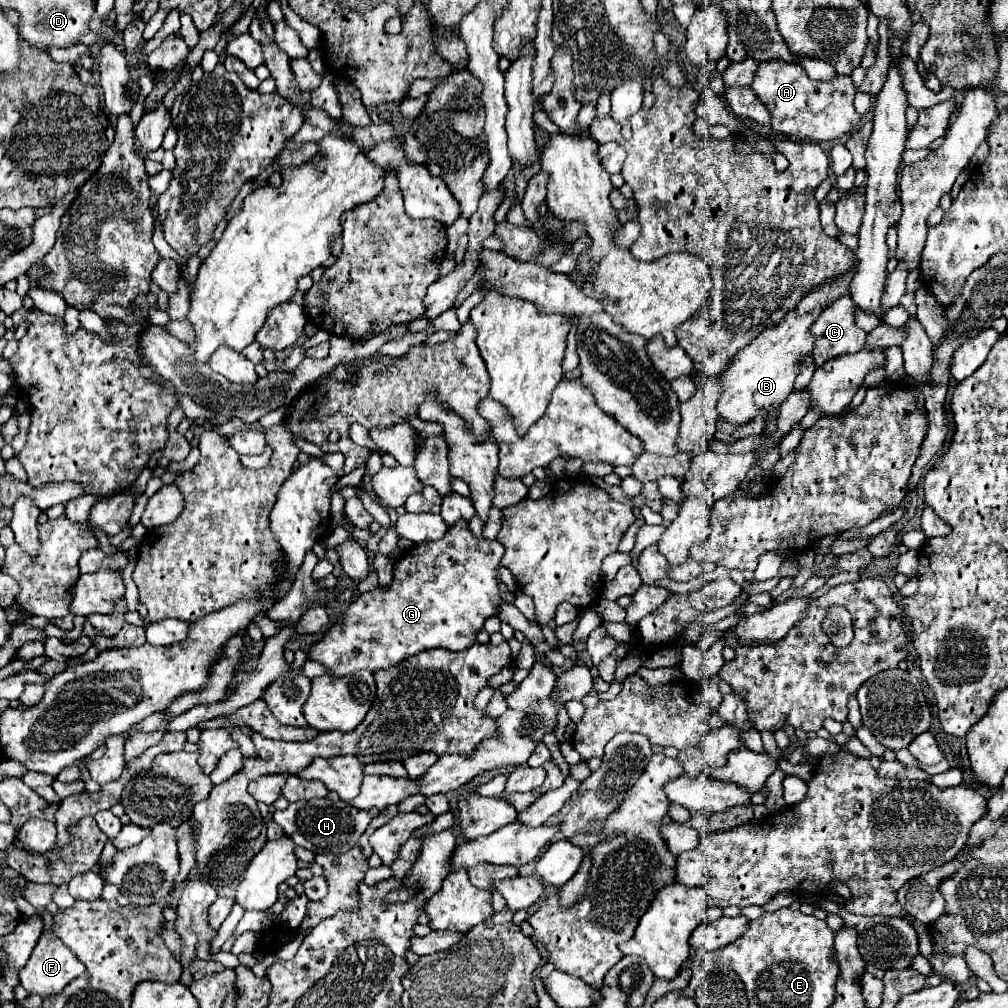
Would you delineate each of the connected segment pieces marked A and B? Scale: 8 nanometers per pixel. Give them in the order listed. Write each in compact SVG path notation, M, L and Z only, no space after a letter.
M766 61L758 69L752 89L770 111L772 129L798 141L836 141L860 127L860 115L854 109L856 85L850 75L836 75L832 81L814 81L800 63Z
M850 271L842 279L836 279L830 287L820 287L810 291L810 295L806 295L806 299L798 303L796 311L786 315L772 329L762 331L746 349L742 349L732 359L732 363L726 365L726 369L718 377L722 385L722 393L716 411L722 421L732 425L744 425L750 423L758 411L770 413L772 409L778 409L788 399L788 395L794 391L794 379L798 375L798 359L810 353L814 345L814 339L810 339L808 333L810 325L814 323L814 319L818 319L824 305L832 303L836 297L848 295L852 275L854 271Z

